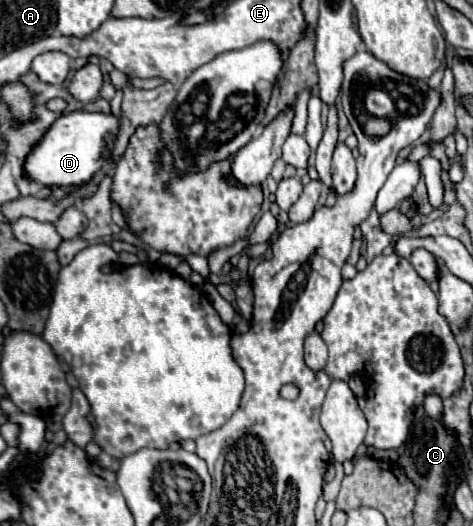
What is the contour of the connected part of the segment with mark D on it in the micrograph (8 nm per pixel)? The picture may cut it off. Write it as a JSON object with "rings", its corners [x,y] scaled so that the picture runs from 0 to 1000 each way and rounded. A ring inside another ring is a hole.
{"rings":[[[150,213],[125,221],[57,293],[53,300],[57,338],[91,354],[150,354],[150,350],[188,346],[222,316],[247,247],[252,247],[252,228],[235,217]]]}

